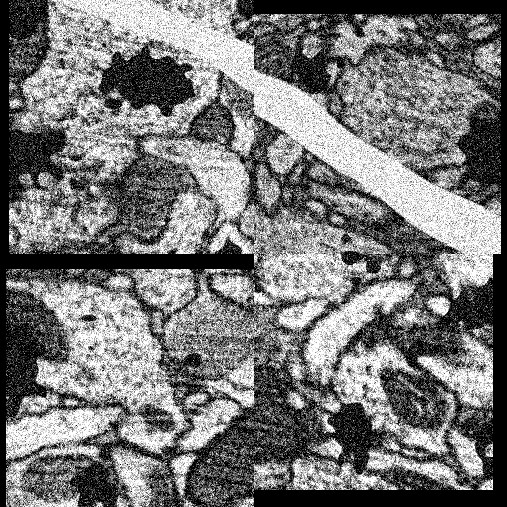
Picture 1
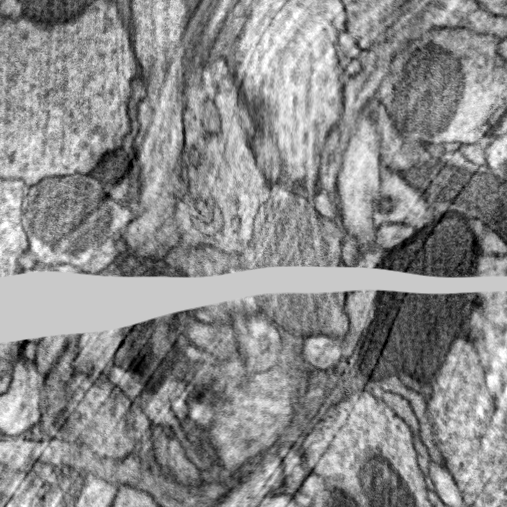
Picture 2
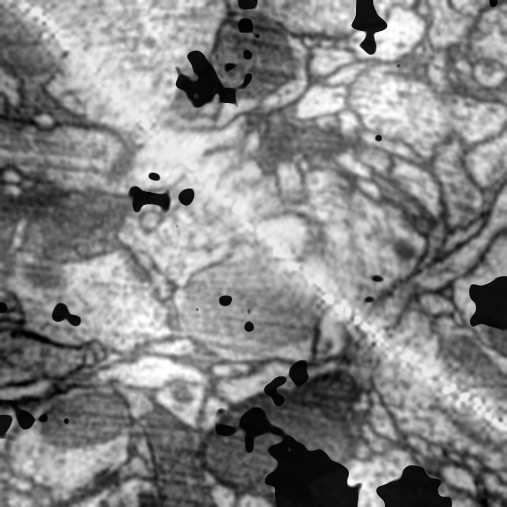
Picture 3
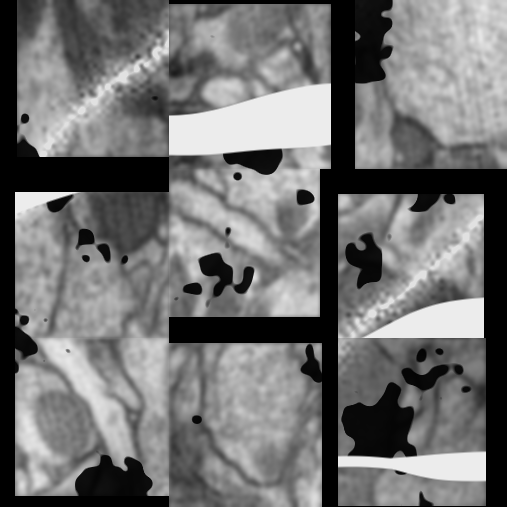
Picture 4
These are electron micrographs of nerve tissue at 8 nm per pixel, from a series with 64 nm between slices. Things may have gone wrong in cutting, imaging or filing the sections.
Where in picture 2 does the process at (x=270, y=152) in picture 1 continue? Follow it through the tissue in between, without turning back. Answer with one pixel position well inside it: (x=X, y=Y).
(x=97, y=347)

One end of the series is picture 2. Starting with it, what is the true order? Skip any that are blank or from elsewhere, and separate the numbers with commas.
2, 3, 4, 1

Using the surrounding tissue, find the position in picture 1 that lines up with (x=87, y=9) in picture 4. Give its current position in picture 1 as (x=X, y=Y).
(x=43, y=229)

